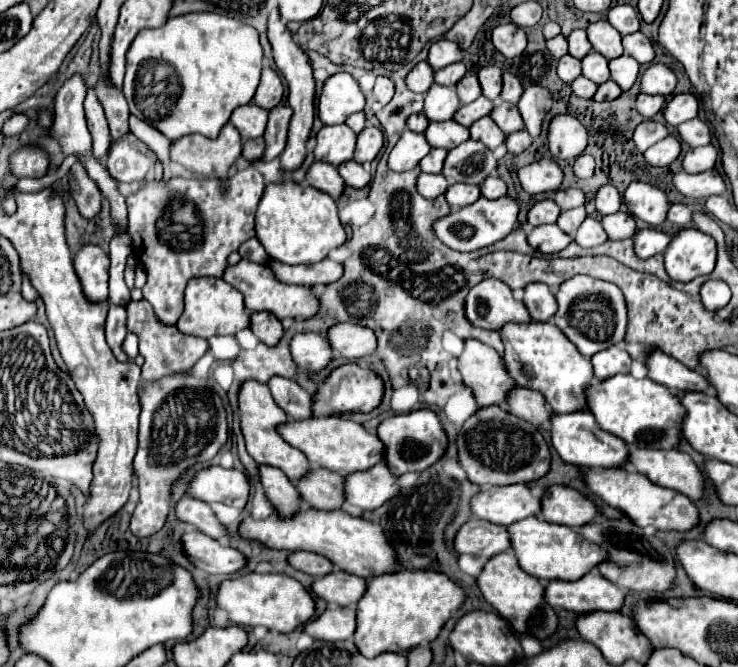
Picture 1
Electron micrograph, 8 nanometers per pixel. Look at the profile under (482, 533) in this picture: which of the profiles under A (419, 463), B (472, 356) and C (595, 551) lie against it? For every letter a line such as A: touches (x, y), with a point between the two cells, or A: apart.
A: apart
B: apart
C: touches (508, 537)

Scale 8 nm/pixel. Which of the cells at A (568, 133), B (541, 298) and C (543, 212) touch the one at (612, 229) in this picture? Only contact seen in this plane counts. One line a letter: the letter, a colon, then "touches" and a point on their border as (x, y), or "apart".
A: apart
B: apart
C: apart

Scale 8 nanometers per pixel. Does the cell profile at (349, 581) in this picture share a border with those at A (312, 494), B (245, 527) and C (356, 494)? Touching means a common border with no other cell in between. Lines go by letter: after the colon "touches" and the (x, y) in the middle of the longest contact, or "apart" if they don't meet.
A: apart
B: touches (355, 575)
C: apart

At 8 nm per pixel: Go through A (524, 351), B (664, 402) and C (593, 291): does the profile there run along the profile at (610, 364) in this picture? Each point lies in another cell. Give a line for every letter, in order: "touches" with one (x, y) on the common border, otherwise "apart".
A: touches (592, 368)
B: touches (611, 377)
C: touches (600, 350)

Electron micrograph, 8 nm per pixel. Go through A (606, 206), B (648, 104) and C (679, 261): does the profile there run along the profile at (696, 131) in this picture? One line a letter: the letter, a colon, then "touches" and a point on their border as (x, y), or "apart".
A: apart
B: apart
C: apart

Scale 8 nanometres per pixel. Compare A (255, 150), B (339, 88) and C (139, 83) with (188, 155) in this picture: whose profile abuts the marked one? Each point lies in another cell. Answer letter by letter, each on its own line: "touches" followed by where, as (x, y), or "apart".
A: touches (241, 150)
B: apart
C: touches (201, 134)

